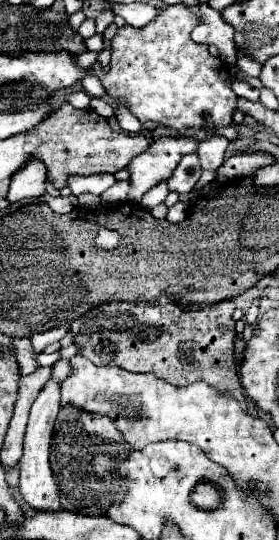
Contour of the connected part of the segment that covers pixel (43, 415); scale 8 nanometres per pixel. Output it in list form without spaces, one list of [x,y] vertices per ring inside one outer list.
[[[59,359],[53,365],[53,375],[49,379],[49,383],[43,387],[43,391],[39,393],[39,397],[35,399],[31,413],[29,413],[29,423],[27,423],[27,431],[25,431],[25,445],[23,445],[23,457],[19,461],[19,471],[21,471],[21,483],[19,483],[19,491],[25,499],[25,503],[31,509],[39,509],[39,511],[55,511],[61,507],[59,503],[59,485],[55,481],[55,475],[51,471],[49,465],[49,443],[51,443],[51,433],[53,433],[53,423],[57,419],[57,411],[59,411],[59,403],[61,403],[61,381],[69,375],[71,367],[67,359]]]

